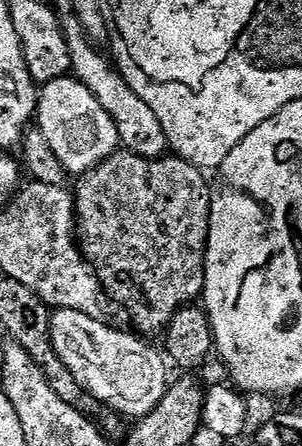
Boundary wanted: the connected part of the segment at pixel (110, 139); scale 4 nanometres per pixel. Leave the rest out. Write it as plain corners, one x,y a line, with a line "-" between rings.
71,75
43,82
38,93
38,128
61,160
62,167
72,175
90,171
121,148
120,131
106,107

